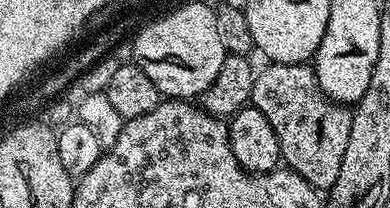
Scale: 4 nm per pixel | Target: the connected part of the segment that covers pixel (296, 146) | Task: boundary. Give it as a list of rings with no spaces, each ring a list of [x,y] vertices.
[[[268,63],[265,66],[264,70],[261,68],[256,74],[251,104],[262,111],[266,119],[270,119],[270,127],[274,127],[274,135],[278,135],[283,164],[306,179],[313,189],[331,189],[342,168],[342,155],[346,155],[353,110],[325,95],[322,87],[318,87],[316,71],[311,64]]]

